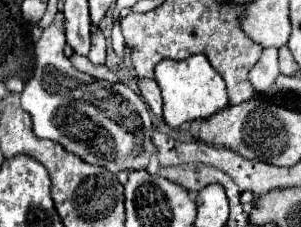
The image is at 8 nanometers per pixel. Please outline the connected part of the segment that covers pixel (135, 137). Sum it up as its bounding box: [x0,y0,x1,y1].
[22,16,156,174]

